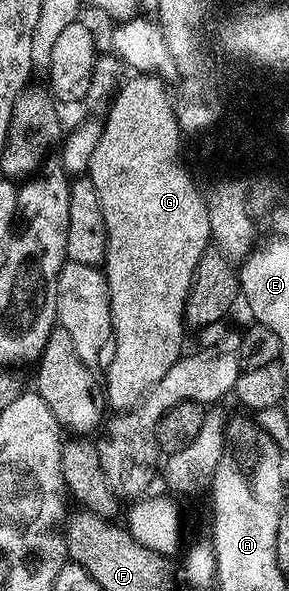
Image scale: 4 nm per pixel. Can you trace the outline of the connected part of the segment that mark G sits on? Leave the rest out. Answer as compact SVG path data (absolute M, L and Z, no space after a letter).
M127 82L120 85L116 95L111 99L106 111L103 126L99 130L99 143L93 148L93 156L89 160L86 173L93 180L93 188L97 188L97 200L101 200L101 216L105 216L105 232L107 233L107 255L103 258L102 269L107 276L107 291L111 294L111 340L113 349L107 362L107 382L105 378L105 402L115 412L130 412L150 393L161 376L177 364L183 350L183 330L185 331L185 307L187 294L191 291L191 281L195 279L195 269L203 253L212 245L211 225L209 224L209 208L202 199L196 186L196 179L187 175L185 167L179 163L179 138L181 131L173 109L173 99L159 82Z

